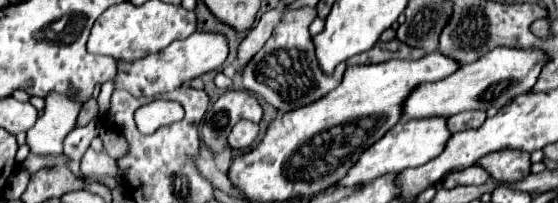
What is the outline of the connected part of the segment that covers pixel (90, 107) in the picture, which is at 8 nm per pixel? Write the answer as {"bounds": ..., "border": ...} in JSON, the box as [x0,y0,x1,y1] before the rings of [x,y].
{"bounds":[76,98,98,126],"border":[[[90,98],[90,100],[82,106],[82,110],[80,110],[78,120],[76,120],[76,126],[86,126],[86,124],[96,116],[96,112],[98,112],[98,104],[96,104],[94,98]]]}

